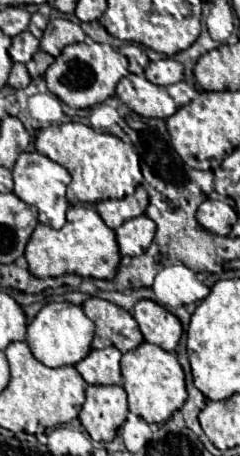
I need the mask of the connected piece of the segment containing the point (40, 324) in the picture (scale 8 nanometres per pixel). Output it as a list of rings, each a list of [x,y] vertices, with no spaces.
[[[47,303],[27,327],[27,345],[37,361],[47,367],[63,367],[79,363],[91,351],[93,321],[83,313],[79,305],[73,303]]]

